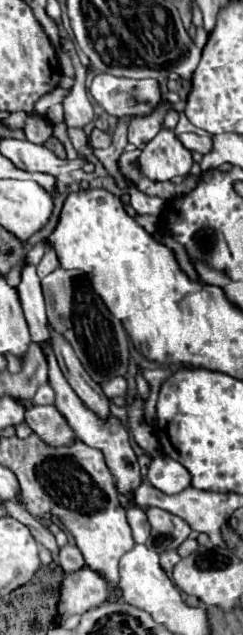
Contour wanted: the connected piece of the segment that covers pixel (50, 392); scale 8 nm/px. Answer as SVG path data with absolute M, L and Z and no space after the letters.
M44 383L38 387L38 391L34 395L34 403L36 405L54 405L54 389L50 387L50 383Z

